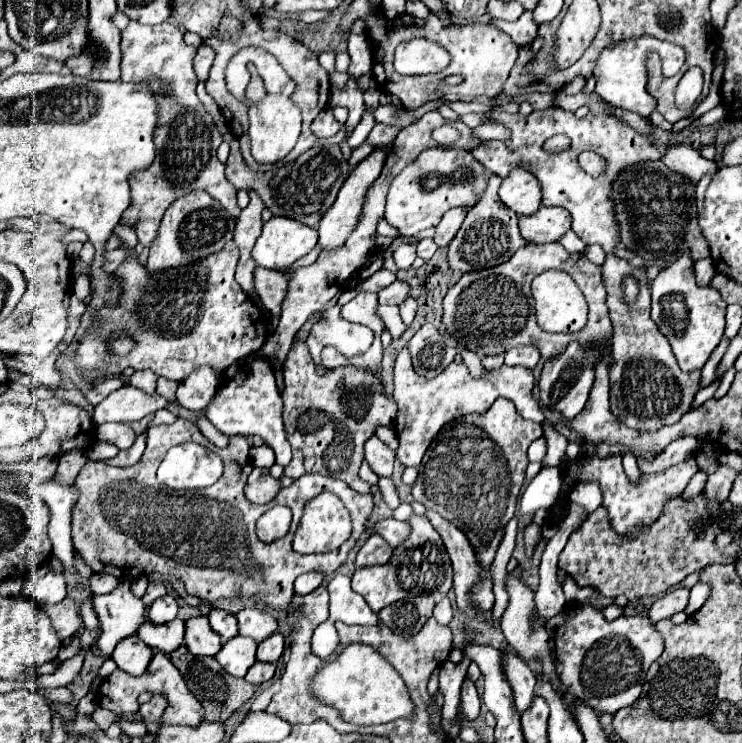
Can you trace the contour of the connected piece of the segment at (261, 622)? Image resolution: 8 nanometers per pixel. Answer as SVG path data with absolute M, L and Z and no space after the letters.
M245 608L237 614L237 620L239 620L239 634L249 636L257 642L265 640L277 630L277 620L267 610Z

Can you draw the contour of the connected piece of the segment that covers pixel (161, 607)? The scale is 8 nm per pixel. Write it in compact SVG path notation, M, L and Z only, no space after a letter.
M165 594L163 598L159 598L151 604L147 616L153 624L165 624L177 616L177 610L179 610L177 600L171 594Z

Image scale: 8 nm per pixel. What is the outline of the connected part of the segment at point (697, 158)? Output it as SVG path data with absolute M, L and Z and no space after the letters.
M673 144L671 150L667 150L667 154L663 156L663 162L667 168L687 178L691 184L697 184L705 174L715 174L719 170L717 162L705 160L689 144Z

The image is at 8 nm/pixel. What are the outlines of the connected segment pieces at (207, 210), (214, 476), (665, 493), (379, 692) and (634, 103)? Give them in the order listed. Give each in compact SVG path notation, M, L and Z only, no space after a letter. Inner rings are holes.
M191 192L167 208L161 220L159 236L149 252L147 270L155 274L167 268L181 268L193 264L199 258L211 256L233 238L233 228L235 220L221 208L217 200L213 200L207 192Z
M179 444L167 452L157 470L157 480L167 488L207 488L223 474L221 458L195 444Z
M585 454L577 462L579 464L571 465L565 470L563 486L561 486L561 498L565 498L569 494L569 490L577 484L597 482L601 488L601 494L603 494L603 508L609 512L609 522L611 522L613 530L621 536L637 536L643 528L647 528L647 524L653 524L661 516L665 504L669 500L677 498L685 490L691 476L699 470L695 460L685 460L673 468L669 468L663 474L643 474L641 484L635 486L633 482L629 482L629 478L623 472L621 456L597 458L597 456Z
M359 642L349 644L333 662L325 664L311 684L311 690L321 702L335 706L347 722L357 726L393 722L397 718L411 717L415 710L403 680L391 668L391 664L377 650Z
M641 36L637 38L637 48L635 48L635 40L625 40L619 44L613 44L609 48L603 50L603 54L599 56L597 68L595 68L595 92L605 100L605 102L613 102L613 106L621 106L625 110L633 110L639 112L641 116L649 116L651 110L655 108L655 100L647 94L645 86L647 86L647 56L651 52L657 52L661 56L663 66L672 66L673 73L671 76L678 73L679 66L683 66L685 62L685 52L669 42L651 38L651 36ZM637 50L637 52L635 52Z

